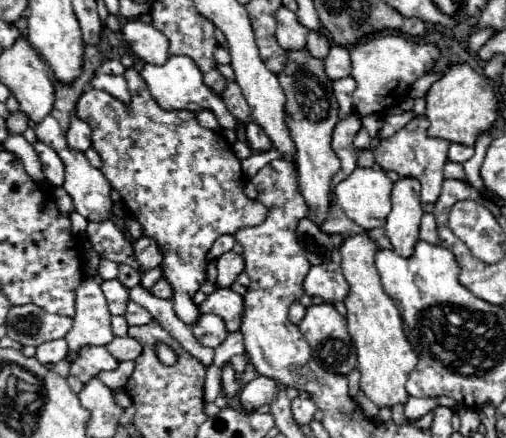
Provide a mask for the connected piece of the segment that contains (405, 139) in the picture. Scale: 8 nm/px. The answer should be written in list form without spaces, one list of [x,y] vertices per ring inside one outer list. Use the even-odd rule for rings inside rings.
[[[417,116],[413,118],[405,128],[401,128],[397,134],[383,138],[381,144],[373,150],[375,154],[375,162],[389,172],[397,172],[403,178],[415,178],[421,184],[421,202],[423,204],[435,204],[439,194],[441,194],[441,186],[443,186],[443,166],[447,164],[447,150],[449,144],[445,140],[439,138],[429,138],[427,136],[427,128],[429,128],[429,120],[425,116]]]

